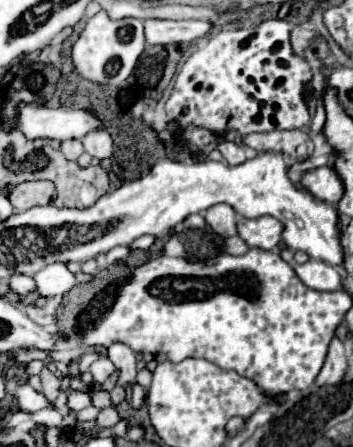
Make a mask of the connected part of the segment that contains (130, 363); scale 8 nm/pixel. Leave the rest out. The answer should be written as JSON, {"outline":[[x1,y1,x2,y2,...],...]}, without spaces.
{"outline":[[112,344,108,346,108,358,118,368,118,384,134,386,136,384,136,354,126,344]]}

